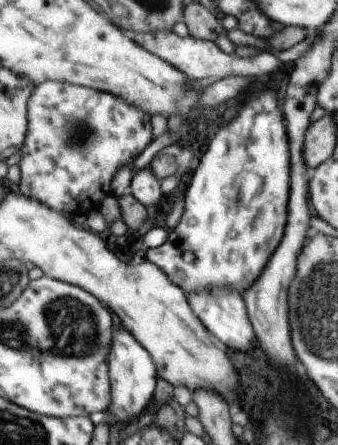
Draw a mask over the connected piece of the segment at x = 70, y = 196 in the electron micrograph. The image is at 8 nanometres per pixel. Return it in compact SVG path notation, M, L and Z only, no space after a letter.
M47 81L37 85L32 92L31 100L28 102L28 122L29 129L27 130L26 140L21 149L21 158L18 162L21 171L21 180L17 185L20 192L28 196L30 199L37 199L46 207L52 208L54 211L61 213L69 212L71 216L75 214L87 214L93 210L99 210L99 205L105 198L113 198L111 189L111 180L113 180L115 173L120 166L127 164L130 158L135 159L147 144L149 145L151 139L151 115L142 111L140 108L131 106L125 99L116 97L115 95L98 91L89 87L74 85L73 83L64 83L59 81Z

